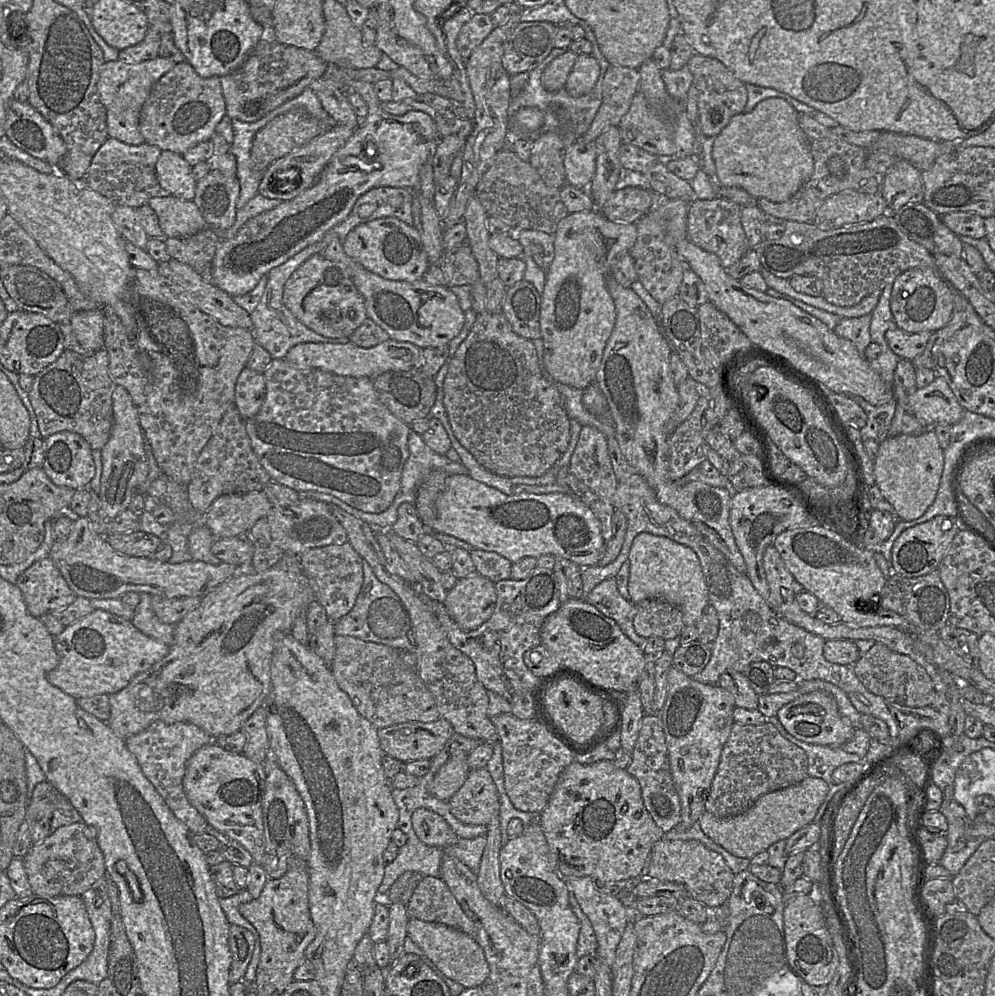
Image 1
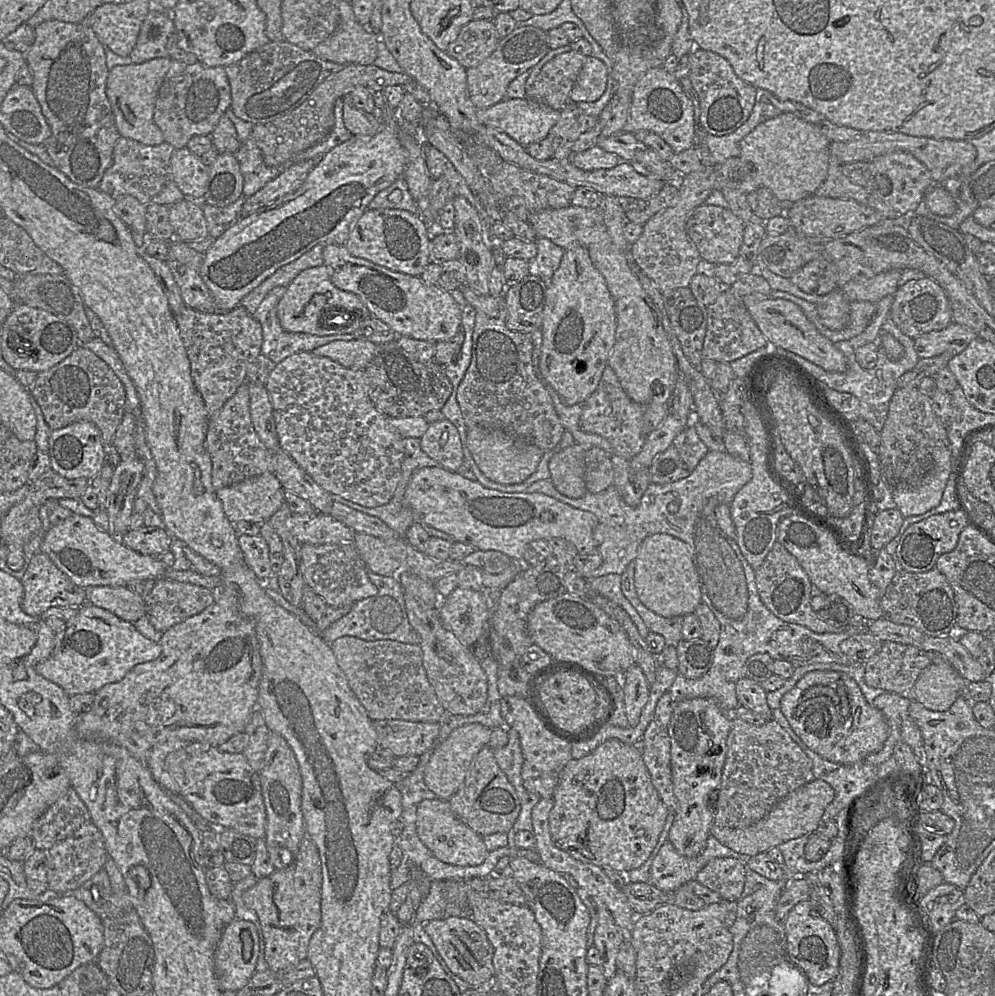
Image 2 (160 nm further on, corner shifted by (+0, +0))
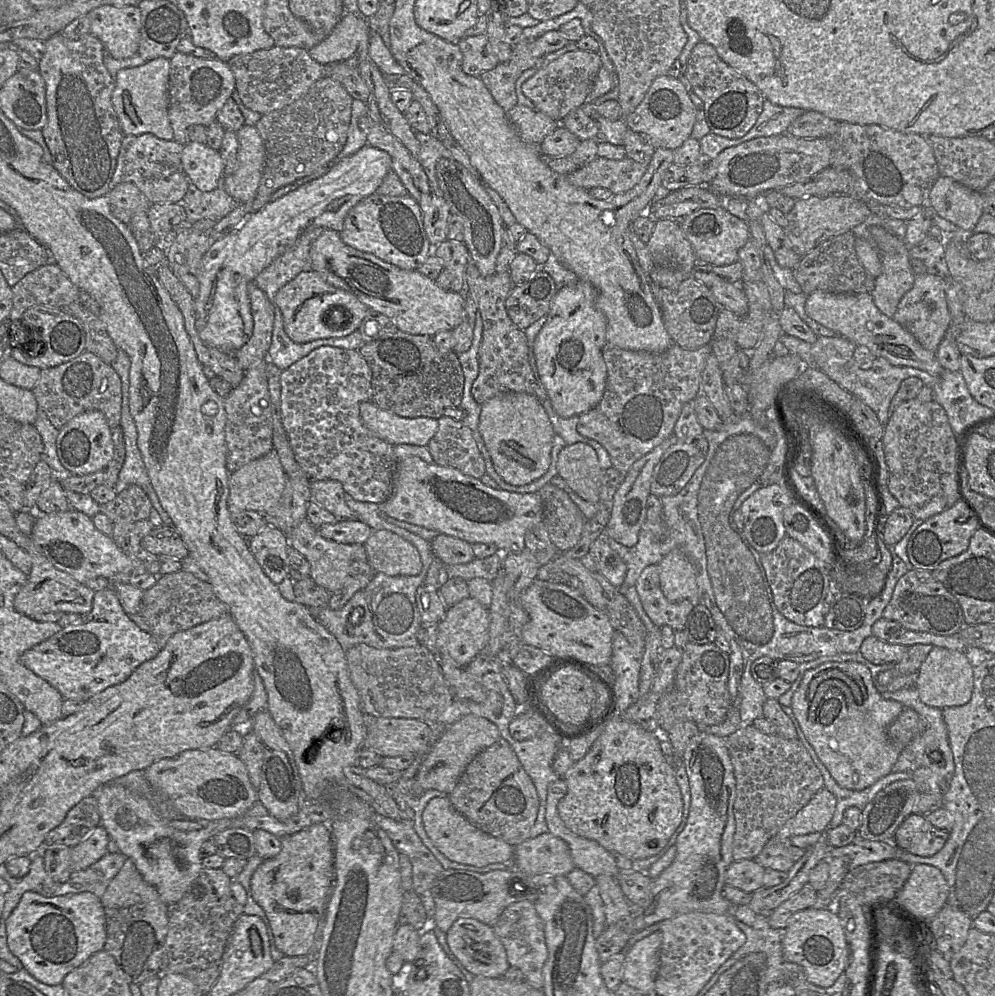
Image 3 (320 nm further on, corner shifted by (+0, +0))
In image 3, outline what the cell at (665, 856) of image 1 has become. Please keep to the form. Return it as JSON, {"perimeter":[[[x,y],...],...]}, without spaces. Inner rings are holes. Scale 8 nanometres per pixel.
{"perimeter":[[[753,859],[733,861],[725,874],[725,885],[753,893],[763,887],[765,868]]]}

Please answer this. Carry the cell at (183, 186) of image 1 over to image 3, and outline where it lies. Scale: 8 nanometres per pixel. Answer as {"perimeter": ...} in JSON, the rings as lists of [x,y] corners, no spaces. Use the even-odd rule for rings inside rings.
{"perimeter":[[[190,141],[183,148],[181,162],[189,182],[200,191],[210,192],[222,184],[224,161],[219,150]]]}

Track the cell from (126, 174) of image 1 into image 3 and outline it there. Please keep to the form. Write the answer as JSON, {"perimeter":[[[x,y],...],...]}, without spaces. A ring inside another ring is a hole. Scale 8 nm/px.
{"perimeter":[[[153,134],[123,137],[110,189],[120,183],[135,184],[151,204],[181,203],[188,189],[188,178],[181,157],[184,145],[174,140],[162,140]]]}

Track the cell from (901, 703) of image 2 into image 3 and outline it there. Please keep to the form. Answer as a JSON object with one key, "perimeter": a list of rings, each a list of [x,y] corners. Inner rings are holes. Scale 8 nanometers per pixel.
{"perimeter":[[[915,685],[904,687],[895,692],[885,691],[881,695],[885,699],[897,701],[904,707],[915,710],[924,722],[924,730],[915,736],[912,741],[899,753],[898,759],[894,764],[892,771],[913,772],[918,768],[927,767],[940,777],[947,780],[949,786],[949,781],[955,771],[955,764],[953,753],[949,744],[947,726],[943,719],[942,709],[924,704],[919,698]]]}

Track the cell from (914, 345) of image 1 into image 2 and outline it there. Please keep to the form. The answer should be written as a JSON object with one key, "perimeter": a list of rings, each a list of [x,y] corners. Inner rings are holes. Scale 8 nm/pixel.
{"perimeter":[[[952,321],[942,330],[931,331],[913,339],[914,349],[920,359],[938,356],[944,352],[955,356],[977,337],[971,328]]]}

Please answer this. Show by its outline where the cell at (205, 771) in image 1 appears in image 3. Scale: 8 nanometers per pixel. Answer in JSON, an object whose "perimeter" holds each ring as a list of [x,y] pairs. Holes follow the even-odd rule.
{"perimeter":[[[216,746],[185,750],[174,757],[162,758],[144,772],[149,784],[165,795],[173,807],[188,819],[214,821],[242,817],[256,801],[259,801],[258,789],[252,785],[246,766],[240,757],[223,752]]]}

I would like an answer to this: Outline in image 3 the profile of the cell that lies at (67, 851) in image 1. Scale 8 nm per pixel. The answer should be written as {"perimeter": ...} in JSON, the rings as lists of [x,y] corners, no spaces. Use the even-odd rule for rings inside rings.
{"perimeter":[[[96,827],[80,844],[71,848],[72,872],[86,869],[106,855],[109,842],[107,831]]]}

